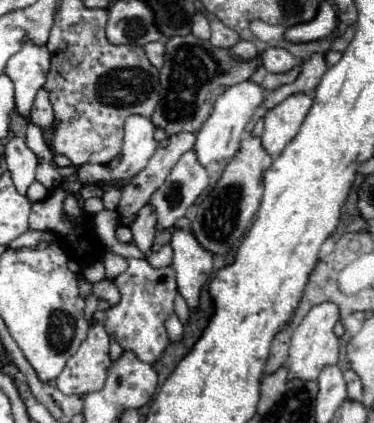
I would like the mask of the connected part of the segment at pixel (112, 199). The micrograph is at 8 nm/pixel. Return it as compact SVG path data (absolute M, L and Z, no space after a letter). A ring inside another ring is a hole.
M108 186L102 194L102 202L106 204L108 210L116 210L118 206L118 200L120 200L120 188L118 186Z

